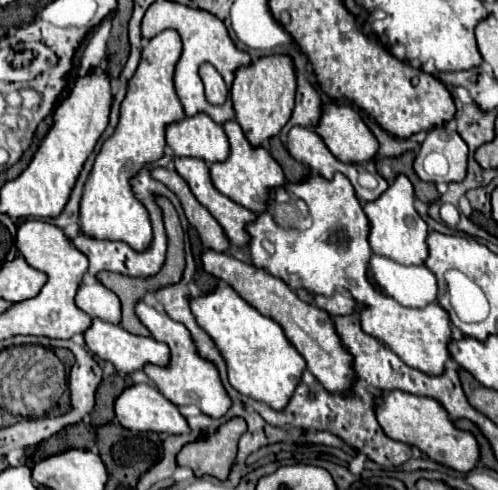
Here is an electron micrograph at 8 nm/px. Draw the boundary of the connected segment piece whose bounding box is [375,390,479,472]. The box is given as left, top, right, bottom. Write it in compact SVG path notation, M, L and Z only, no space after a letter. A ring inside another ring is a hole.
M391 390L387 398L375 406L375 416L381 430L391 440L399 440L419 448L423 454L427 454L433 462L441 466L453 468L457 472L469 472L479 460L479 446L475 436L453 428L453 424L447 418L447 412L433 398L421 398L401 390Z

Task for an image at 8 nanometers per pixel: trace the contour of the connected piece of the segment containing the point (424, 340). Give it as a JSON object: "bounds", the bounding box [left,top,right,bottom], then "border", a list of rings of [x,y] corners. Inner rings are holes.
{"bounds":[245,172,449,374],"border":[[[311,172],[305,180],[295,184],[287,182],[283,188],[295,198],[305,200],[313,226],[305,232],[283,230],[273,222],[271,214],[263,210],[245,226],[245,232],[249,234],[247,250],[251,264],[271,276],[281,278],[293,290],[305,288],[323,296],[333,296],[337,290],[347,290],[357,302],[357,316],[365,334],[387,344],[407,366],[425,374],[441,374],[445,362],[449,360],[449,314],[435,302],[425,308],[403,308],[369,282],[369,220],[351,182],[343,174],[335,174],[333,180],[325,180]],[[333,238],[337,238],[337,242],[333,242]]]}

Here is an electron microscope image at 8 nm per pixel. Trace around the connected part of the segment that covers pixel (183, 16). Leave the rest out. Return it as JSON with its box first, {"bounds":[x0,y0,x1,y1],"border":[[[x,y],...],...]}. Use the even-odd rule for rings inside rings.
{"bounds":[141,2,251,124],"border":[[[153,2],[145,16],[143,16],[143,22],[141,22],[141,30],[143,30],[143,36],[153,36],[165,28],[175,28],[183,40],[183,52],[181,52],[181,58],[177,62],[177,74],[175,74],[175,86],[177,86],[177,96],[183,104],[183,110],[187,116],[195,116],[197,112],[203,112],[207,116],[211,116],[217,124],[223,124],[227,120],[233,120],[235,114],[233,114],[233,108],[231,108],[231,102],[225,102],[221,106],[213,106],[207,102],[205,94],[203,94],[203,82],[197,74],[199,66],[203,62],[209,62],[213,64],[223,78],[231,78],[233,80],[233,70],[239,68],[239,66],[245,66],[251,62],[251,56],[243,50],[239,50],[235,46],[235,42],[231,40],[225,24],[211,12],[205,12],[205,10],[199,10],[199,8],[191,8],[191,6],[185,6],[185,4],[179,4],[179,2]]]}

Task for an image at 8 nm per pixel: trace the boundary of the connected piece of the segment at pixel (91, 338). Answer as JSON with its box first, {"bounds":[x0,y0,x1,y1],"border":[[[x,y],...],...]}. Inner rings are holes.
{"bounds":[83,318,169,374],"border":[[[93,318],[91,326],[85,330],[83,336],[85,336],[85,346],[101,360],[113,362],[113,366],[121,374],[131,374],[133,370],[141,370],[147,362],[151,362],[151,364],[167,364],[169,362],[169,348],[163,342],[157,342],[157,340],[145,338],[145,336],[135,336],[135,334],[123,330],[119,324],[111,324],[111,322]]]}

